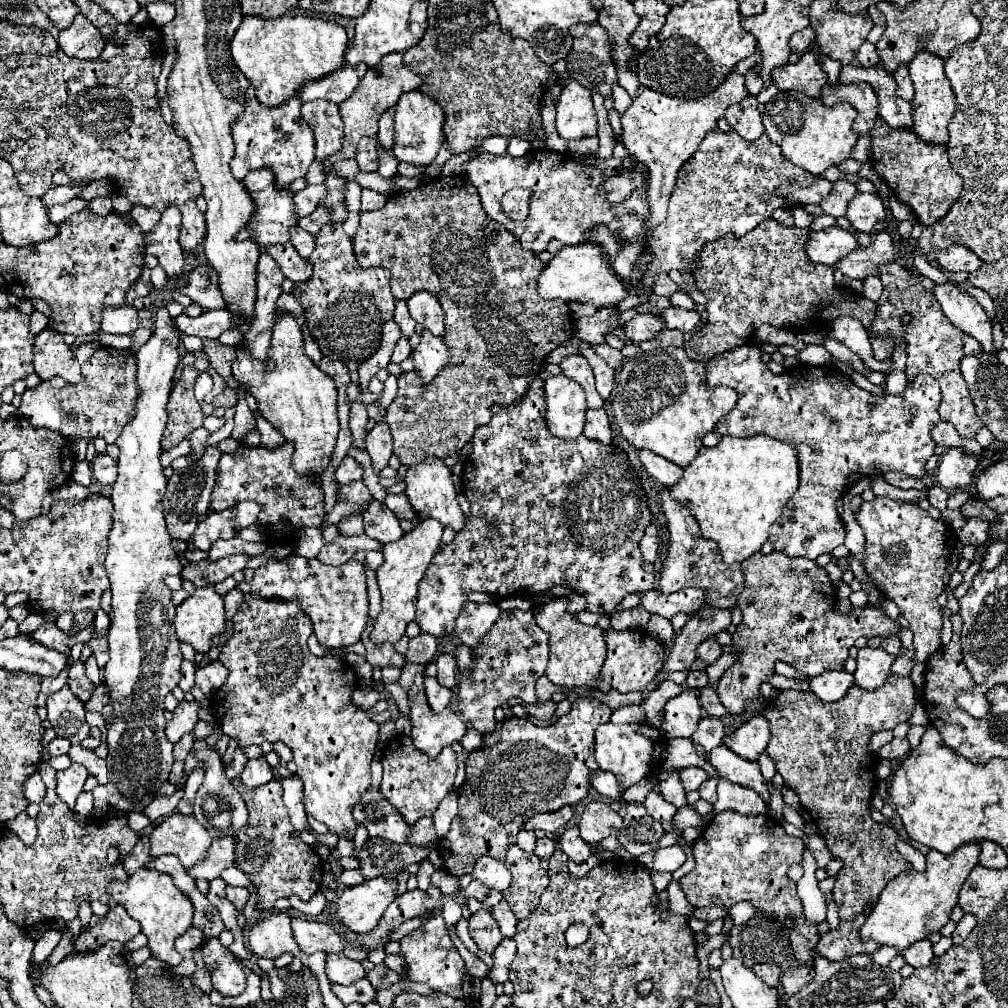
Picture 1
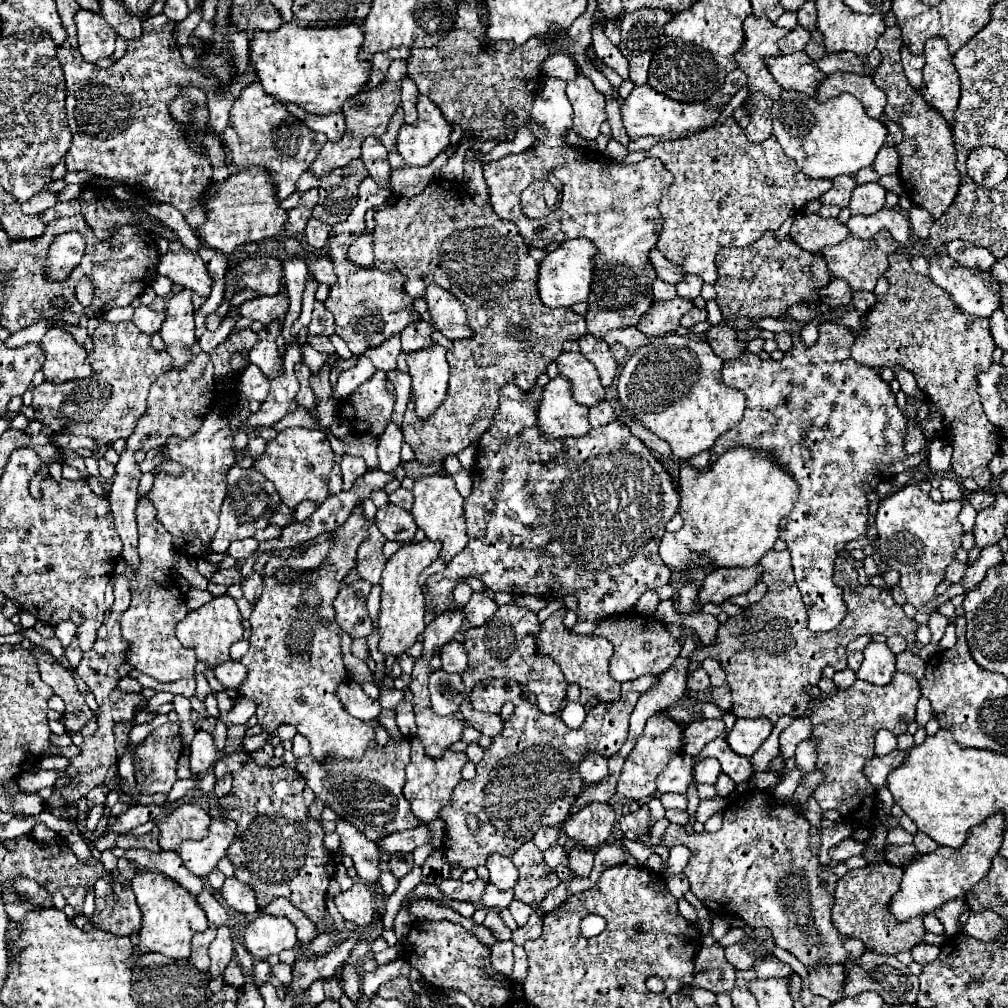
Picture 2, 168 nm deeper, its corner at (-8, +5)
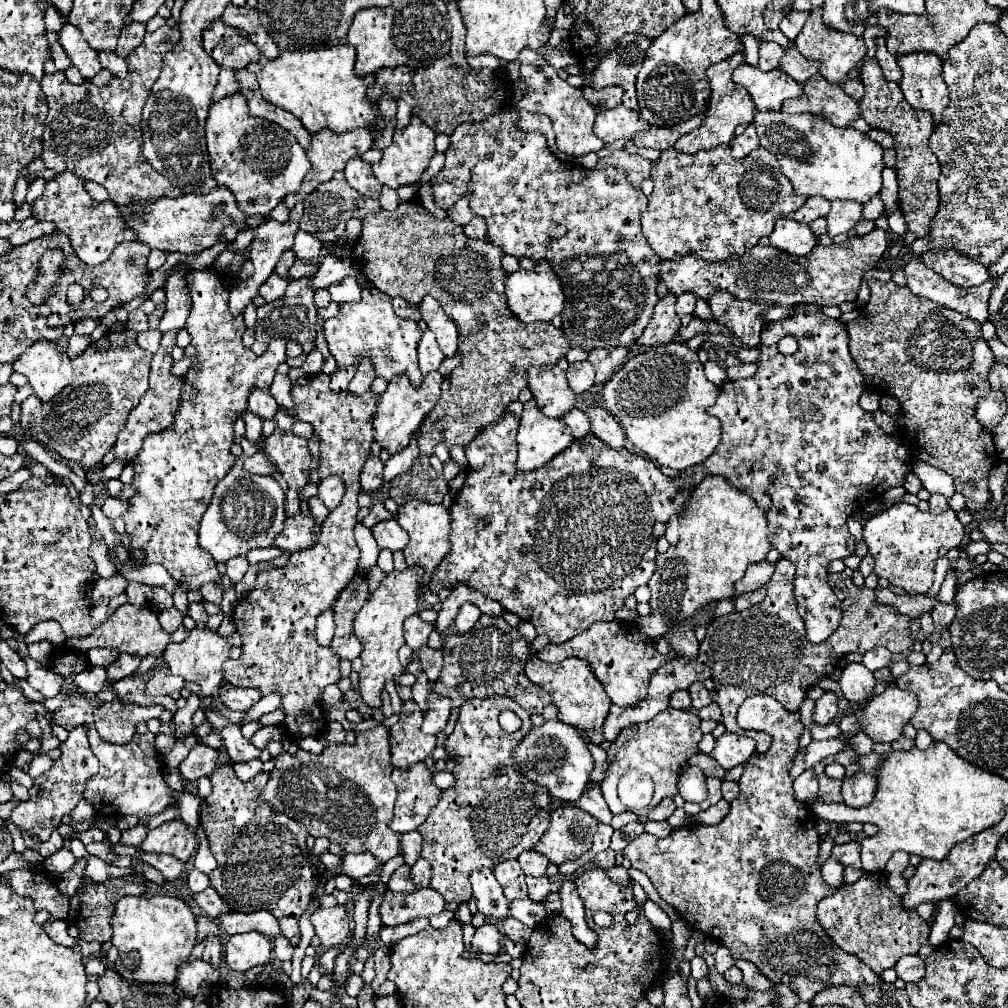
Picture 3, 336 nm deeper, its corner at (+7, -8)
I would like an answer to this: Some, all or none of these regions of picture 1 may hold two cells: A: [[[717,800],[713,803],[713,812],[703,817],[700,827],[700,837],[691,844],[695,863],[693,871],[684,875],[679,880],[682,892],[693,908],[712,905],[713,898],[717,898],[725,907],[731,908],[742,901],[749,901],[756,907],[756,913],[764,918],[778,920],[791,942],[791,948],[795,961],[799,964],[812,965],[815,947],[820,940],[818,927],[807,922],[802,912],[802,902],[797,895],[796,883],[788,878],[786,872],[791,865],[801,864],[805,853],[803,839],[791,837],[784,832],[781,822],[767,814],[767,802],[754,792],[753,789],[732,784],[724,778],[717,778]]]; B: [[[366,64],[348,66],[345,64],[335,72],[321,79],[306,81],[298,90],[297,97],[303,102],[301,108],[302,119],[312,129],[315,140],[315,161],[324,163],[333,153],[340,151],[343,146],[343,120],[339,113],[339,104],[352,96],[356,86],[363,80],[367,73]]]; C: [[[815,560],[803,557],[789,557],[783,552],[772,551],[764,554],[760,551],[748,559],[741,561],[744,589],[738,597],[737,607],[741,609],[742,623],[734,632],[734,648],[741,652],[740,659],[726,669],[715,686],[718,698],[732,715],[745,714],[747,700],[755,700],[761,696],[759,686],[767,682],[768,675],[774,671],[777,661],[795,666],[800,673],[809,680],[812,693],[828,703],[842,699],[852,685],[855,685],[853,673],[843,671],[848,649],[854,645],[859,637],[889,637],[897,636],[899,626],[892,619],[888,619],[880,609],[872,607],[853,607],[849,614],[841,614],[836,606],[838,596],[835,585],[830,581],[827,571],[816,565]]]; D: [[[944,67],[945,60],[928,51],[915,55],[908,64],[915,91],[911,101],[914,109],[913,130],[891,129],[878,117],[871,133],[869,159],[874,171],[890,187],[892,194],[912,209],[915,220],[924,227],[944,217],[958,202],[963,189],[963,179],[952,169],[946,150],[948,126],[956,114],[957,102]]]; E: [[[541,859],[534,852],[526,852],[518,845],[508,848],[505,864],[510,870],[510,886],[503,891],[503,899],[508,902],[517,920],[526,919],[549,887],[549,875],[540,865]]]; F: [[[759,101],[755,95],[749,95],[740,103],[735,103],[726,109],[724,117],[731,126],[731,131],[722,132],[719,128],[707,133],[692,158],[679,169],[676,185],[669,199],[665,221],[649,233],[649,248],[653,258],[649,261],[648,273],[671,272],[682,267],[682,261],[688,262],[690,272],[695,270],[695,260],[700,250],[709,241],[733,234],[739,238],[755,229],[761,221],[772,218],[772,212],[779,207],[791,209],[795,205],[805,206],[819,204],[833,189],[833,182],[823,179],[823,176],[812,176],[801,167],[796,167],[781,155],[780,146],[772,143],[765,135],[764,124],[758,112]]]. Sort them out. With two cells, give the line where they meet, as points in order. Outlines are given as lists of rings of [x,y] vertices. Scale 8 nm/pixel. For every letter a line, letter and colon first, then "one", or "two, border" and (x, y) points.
A: two, border (766, 814), (749, 814), (727, 808), (718, 812), (709, 821), (704, 823)
B: two, border (303, 102), (322, 98), (338, 104)
C: two, border (841, 670), (825, 670), (808, 677)
D: two, border (913, 129), (922, 140), (945, 146)
E: one
F: two, border (732, 129), (748, 140), (754, 140), (760, 134), (764, 134)

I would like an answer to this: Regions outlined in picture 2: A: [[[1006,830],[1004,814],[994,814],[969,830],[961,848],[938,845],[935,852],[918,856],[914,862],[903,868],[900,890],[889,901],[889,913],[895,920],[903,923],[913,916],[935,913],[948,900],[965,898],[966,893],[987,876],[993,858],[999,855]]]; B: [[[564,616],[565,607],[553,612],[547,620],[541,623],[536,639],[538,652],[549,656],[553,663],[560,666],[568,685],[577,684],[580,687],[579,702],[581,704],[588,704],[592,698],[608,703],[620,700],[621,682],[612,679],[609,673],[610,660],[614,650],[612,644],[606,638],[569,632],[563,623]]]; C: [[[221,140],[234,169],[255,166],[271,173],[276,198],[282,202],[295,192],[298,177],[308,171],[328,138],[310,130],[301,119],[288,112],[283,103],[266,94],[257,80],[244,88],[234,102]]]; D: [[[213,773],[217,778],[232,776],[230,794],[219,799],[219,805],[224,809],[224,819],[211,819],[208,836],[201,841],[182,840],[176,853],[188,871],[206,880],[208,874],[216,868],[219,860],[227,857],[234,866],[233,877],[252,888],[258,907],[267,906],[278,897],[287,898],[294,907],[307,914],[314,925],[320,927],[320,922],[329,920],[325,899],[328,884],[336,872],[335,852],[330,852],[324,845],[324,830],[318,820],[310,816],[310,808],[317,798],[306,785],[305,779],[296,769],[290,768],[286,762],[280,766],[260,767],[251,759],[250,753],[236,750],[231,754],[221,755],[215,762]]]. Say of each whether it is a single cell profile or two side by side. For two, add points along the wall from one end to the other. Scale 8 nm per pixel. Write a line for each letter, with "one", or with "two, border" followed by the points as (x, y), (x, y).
A: one
B: one
C: one
D: two, border (225, 817), (230, 818), (236, 826), (231, 842), (227, 847), (227, 856)

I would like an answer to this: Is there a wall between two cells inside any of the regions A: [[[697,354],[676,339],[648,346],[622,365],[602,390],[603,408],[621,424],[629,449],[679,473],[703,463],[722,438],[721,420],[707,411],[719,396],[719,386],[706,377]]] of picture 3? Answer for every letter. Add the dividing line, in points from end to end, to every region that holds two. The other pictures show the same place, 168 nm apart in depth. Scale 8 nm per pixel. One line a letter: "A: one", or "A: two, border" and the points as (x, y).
A: one

